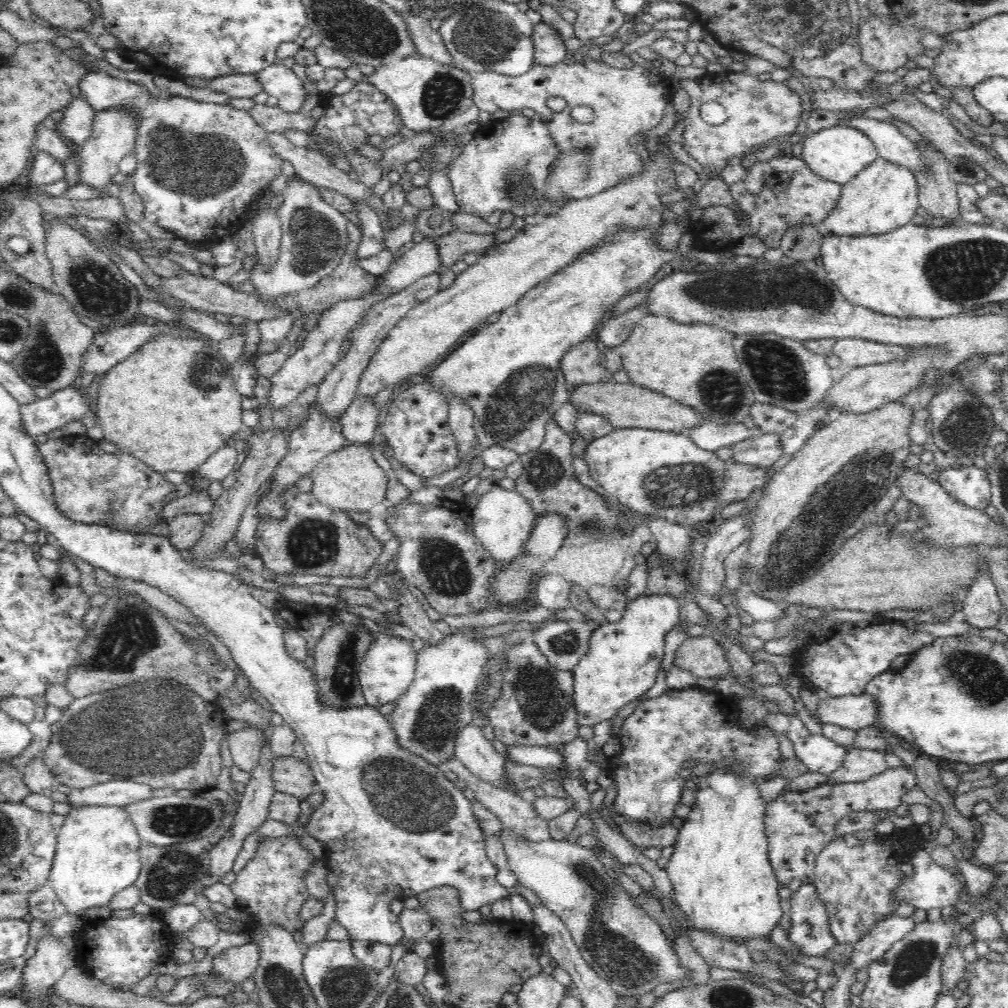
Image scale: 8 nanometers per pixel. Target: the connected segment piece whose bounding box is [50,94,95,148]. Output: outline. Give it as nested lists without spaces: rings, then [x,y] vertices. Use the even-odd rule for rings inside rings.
[[[80,94],[68,108],[64,108],[61,120],[50,125],[67,143],[81,147],[90,138],[94,113],[95,110]]]

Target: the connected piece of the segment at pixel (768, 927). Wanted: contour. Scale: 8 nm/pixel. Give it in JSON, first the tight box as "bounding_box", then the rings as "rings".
{"bounding_box":[665,772,784,944],"rings":[[[702,772],[695,781],[698,783],[698,789],[696,790],[696,802],[692,804],[688,809],[685,806],[676,808],[676,814],[683,820],[682,827],[679,828],[678,842],[674,844],[674,852],[669,858],[665,869],[667,870],[669,879],[674,887],[673,898],[683,912],[685,917],[689,920],[691,926],[703,932],[705,936],[711,934],[711,936],[717,936],[718,938],[724,938],[731,944],[746,944],[750,940],[756,940],[756,938],[766,938],[769,934],[772,934],[774,928],[778,928],[780,924],[780,918],[784,916],[784,910],[782,910],[782,902],[780,902],[780,896],[778,896],[778,888],[781,887],[779,880],[775,877],[771,862],[769,861],[768,849],[767,849],[767,836],[763,827],[763,816],[765,813],[766,802],[762,797],[760,789],[760,781],[756,778],[747,778],[747,775],[736,775],[736,772]]]}

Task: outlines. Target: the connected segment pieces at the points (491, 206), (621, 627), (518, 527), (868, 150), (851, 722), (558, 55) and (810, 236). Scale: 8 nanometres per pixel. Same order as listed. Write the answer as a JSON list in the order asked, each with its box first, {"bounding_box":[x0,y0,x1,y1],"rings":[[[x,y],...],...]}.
[{"bounding_box":[446,113,567,219],"rings":[[[522,113],[503,119],[492,119],[479,127],[474,133],[473,139],[462,150],[462,154],[446,166],[446,171],[448,171],[448,181],[450,181],[458,205],[463,212],[484,219],[499,210],[502,213],[513,213],[518,217],[533,216],[540,219],[550,216],[550,214],[556,214],[556,210],[560,210],[567,203],[561,201],[552,205],[544,197],[550,168],[558,160],[558,154],[560,154],[558,147],[554,145],[554,140],[550,138],[548,127],[544,122],[525,117]]]},{"bounding_box":[572,594,680,728],"rings":[[[642,594],[628,602],[623,612],[624,616],[620,621],[610,622],[593,632],[588,653],[572,672],[574,680],[573,702],[579,728],[582,728],[582,726],[593,727],[600,722],[612,720],[614,716],[623,715],[636,704],[637,698],[644,696],[648,690],[654,688],[658,672],[660,672],[660,664],[663,664],[663,660],[665,660],[667,635],[680,622],[680,605],[678,605],[676,597],[670,594]]]},{"bounding_box":[471,484,537,564],"rings":[[[495,484],[480,496],[471,510],[473,533],[477,540],[490,551],[497,564],[506,564],[521,553],[525,540],[531,533],[537,514],[528,499],[516,490],[506,490]]]},{"bounding_box":[802,124,879,186],"rings":[[[844,124],[821,129],[818,133],[808,133],[803,145],[802,160],[814,174],[824,181],[834,182],[840,186],[846,185],[879,157],[876,144],[864,131]]]},{"bounding_box":[817,692,877,732],"rings":[[[866,692],[856,697],[830,697],[818,702],[817,713],[822,724],[833,724],[858,732],[872,726],[877,719],[874,699]]]},{"bounding_box":[533,22,571,66],"rings":[[[543,22],[535,25],[533,28],[533,47],[534,62],[552,66],[562,62],[566,55],[567,48],[571,45],[565,45],[559,34]]]},{"bounding_box":[780,224,821,262],"rings":[[[799,224],[799,226],[790,226],[786,230],[786,236],[782,238],[780,250],[783,254],[804,262],[804,260],[814,260],[820,256],[821,232],[817,226]]]}]

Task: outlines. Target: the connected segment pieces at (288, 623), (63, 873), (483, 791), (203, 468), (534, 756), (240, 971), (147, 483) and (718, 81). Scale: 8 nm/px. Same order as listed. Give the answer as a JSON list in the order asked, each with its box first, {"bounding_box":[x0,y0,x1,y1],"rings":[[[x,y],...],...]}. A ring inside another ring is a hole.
[{"bounding_box":[269,598,343,658],"rings":[[[280,598],[269,609],[282,631],[294,630],[306,639],[310,658],[314,657],[323,635],[343,624],[342,618],[336,616],[332,608],[307,605],[287,598]]]},{"bounding_box":[49,806,141,923],"rings":[[[72,806],[56,832],[57,849],[49,881],[65,912],[90,923],[98,908],[109,906],[118,892],[135,884],[141,871],[141,840],[120,806]]]},{"bounding_box":[446,758,551,842],"rings":[[[458,758],[451,759],[451,762],[446,766],[447,771],[451,771],[460,778],[466,781],[466,788],[475,792],[476,797],[481,802],[481,805],[495,815],[495,817],[502,823],[504,829],[511,831],[513,835],[522,837],[523,839],[532,842],[542,842],[551,839],[549,831],[548,821],[542,820],[534,810],[533,803],[524,801],[517,794],[511,792],[505,792],[503,788],[495,788],[487,782],[482,782],[479,778],[468,771],[468,768],[464,767],[464,764],[458,761]]]},{"bounding_box":[193,446,242,482],"rings":[[[224,446],[211,454],[211,458],[201,464],[193,478],[206,478],[210,482],[224,480],[232,470],[238,467],[242,454],[234,447]]]},{"bounding_box":[507,746,564,772],"rings":[[[508,746],[507,761],[514,761],[526,766],[542,767],[554,772],[561,772],[564,768],[564,757],[552,746]]]},{"bounding_box":[211,941,259,984],"rings":[[[253,941],[233,946],[211,958],[211,972],[223,982],[242,984],[253,976],[259,963],[259,950]]]},{"bounding_box":[37,434,192,536],"rings":[[[87,434],[86,435],[63,435],[59,438],[51,438],[45,443],[37,444],[37,452],[40,453],[41,462],[47,468],[47,473],[49,476],[49,482],[53,486],[53,498],[55,501],[55,505],[57,509],[68,519],[72,519],[74,522],[79,522],[82,524],[108,524],[110,528],[116,530],[140,530],[148,525],[154,525],[156,530],[152,533],[156,533],[158,535],[167,536],[167,524],[161,524],[159,520],[157,520],[157,516],[161,511],[163,506],[166,506],[170,501],[176,500],[177,498],[182,498],[188,494],[191,494],[192,487],[191,487],[191,480],[183,482],[181,484],[174,485],[173,483],[168,482],[165,479],[164,473],[156,472],[153,468],[150,468],[144,461],[138,460],[138,458],[134,458],[133,456],[128,456],[128,454],[114,454],[114,453],[106,453],[102,449],[98,447],[98,442],[95,441],[93,438],[90,438]]]},{"bounding_box":[679,70,802,176],"rings":[[[752,70],[747,72],[706,73],[696,79],[679,80],[680,87],[688,91],[690,106],[683,122],[684,142],[682,147],[702,167],[714,169],[716,176],[728,165],[728,159],[743,156],[753,147],[772,139],[790,136],[802,121],[802,96],[782,82],[772,79],[759,80]],[[706,102],[718,102],[725,108],[727,119],[722,124],[712,125],[702,120],[700,106]]]}]

